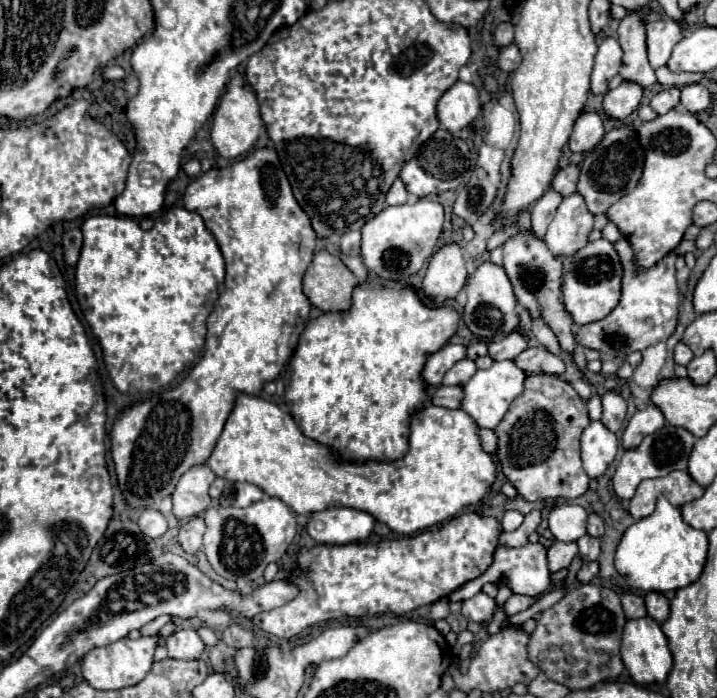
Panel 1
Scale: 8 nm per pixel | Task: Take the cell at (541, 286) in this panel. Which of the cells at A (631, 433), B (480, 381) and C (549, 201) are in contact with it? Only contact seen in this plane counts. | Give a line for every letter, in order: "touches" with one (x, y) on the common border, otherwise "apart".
A: apart
B: apart
C: touches (536, 235)

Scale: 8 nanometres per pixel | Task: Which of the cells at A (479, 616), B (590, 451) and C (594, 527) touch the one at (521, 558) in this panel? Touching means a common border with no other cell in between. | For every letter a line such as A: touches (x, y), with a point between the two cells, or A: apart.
A: touches (472, 596)
B: apart
C: apart

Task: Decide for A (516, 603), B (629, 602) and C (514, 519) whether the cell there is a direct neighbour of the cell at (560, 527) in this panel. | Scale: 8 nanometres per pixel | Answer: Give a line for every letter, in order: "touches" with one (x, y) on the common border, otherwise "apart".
A: apart
B: apart
C: apart

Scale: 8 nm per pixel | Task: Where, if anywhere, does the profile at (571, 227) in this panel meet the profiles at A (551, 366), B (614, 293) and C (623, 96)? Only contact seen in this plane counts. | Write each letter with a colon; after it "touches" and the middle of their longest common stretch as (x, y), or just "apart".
A: apart
B: touches (579, 249)
C: apart

